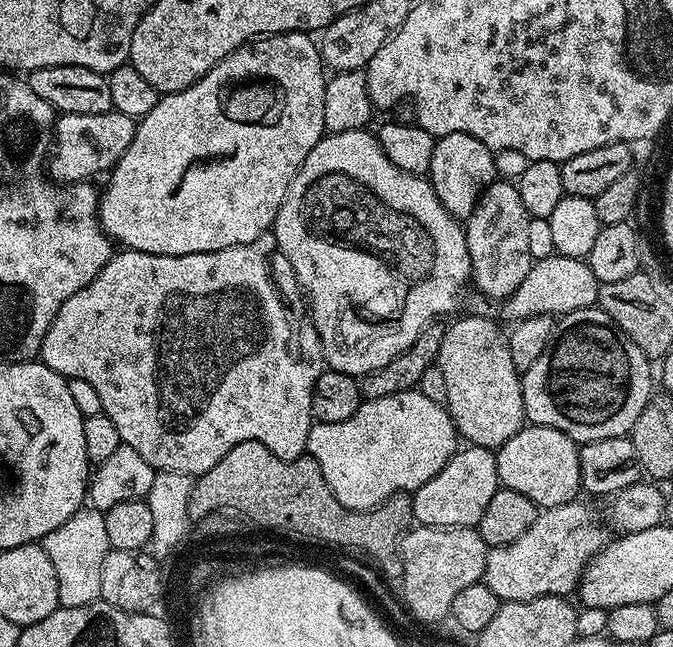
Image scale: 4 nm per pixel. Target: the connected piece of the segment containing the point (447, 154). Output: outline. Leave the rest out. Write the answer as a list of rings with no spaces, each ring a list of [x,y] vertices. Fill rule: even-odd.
[[[465,132],[446,134],[437,139],[428,176],[442,206],[446,206],[448,213],[455,216],[457,220],[467,221],[472,215],[474,206],[479,202],[480,195],[493,180],[497,179],[495,159],[497,160],[497,157],[492,149]]]

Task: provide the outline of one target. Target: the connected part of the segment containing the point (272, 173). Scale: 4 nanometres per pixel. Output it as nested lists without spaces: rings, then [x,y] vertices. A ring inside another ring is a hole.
[[[280,32],[277,36],[257,38],[236,49],[206,73],[196,84],[181,92],[170,92],[161,95],[158,106],[140,119],[130,146],[122,158],[111,169],[107,177],[108,185],[100,192],[100,224],[104,232],[112,237],[117,245],[133,252],[146,254],[166,254],[181,256],[191,252],[213,252],[226,250],[239,244],[254,242],[262,233],[269,231],[276,223],[276,215],[290,190],[290,182],[298,174],[306,154],[326,134],[324,130],[324,107],[326,106],[326,65],[320,57],[317,41],[306,32]]]

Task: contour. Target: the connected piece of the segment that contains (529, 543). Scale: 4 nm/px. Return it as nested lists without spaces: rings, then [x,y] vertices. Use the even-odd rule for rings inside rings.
[[[573,502],[543,509],[534,526],[506,546],[489,548],[483,582],[501,602],[543,596],[571,597],[580,587],[584,567],[605,546],[605,525],[588,504]]]

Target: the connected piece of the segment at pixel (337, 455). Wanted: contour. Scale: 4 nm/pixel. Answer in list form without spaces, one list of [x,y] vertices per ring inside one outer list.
[[[419,390],[402,394],[386,394],[386,398],[364,400],[358,410],[346,422],[330,422],[329,424],[313,423],[308,435],[307,455],[322,470],[322,478],[334,490],[334,498],[342,502],[342,506],[364,512],[368,508],[377,508],[384,500],[388,500],[396,492],[413,493],[422,487],[448,459],[458,451],[458,433],[452,415],[447,407],[438,402],[430,402],[426,394]]]

